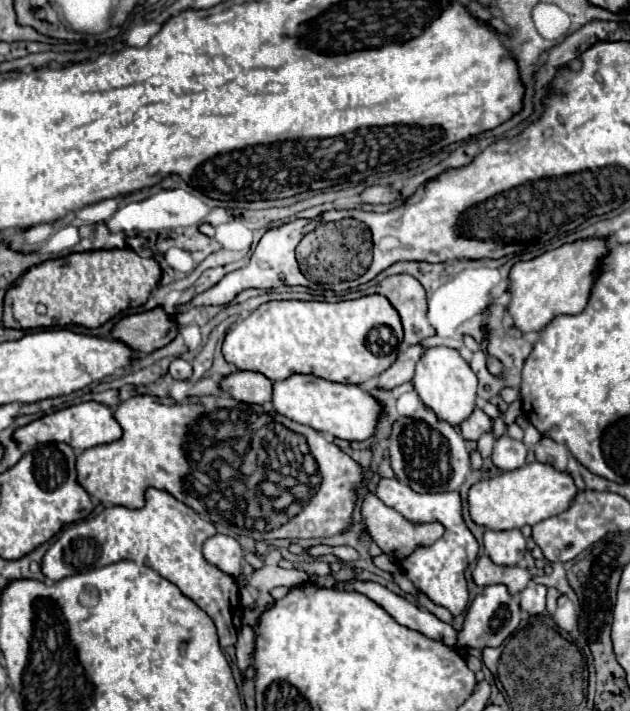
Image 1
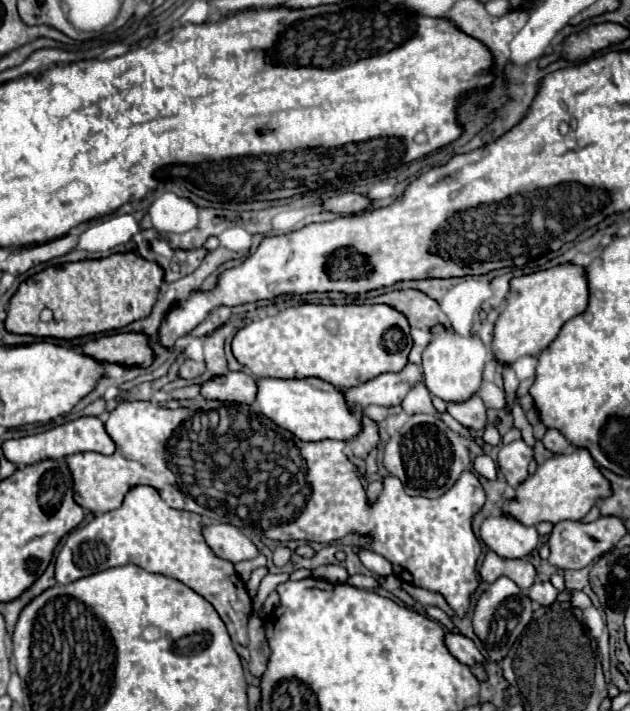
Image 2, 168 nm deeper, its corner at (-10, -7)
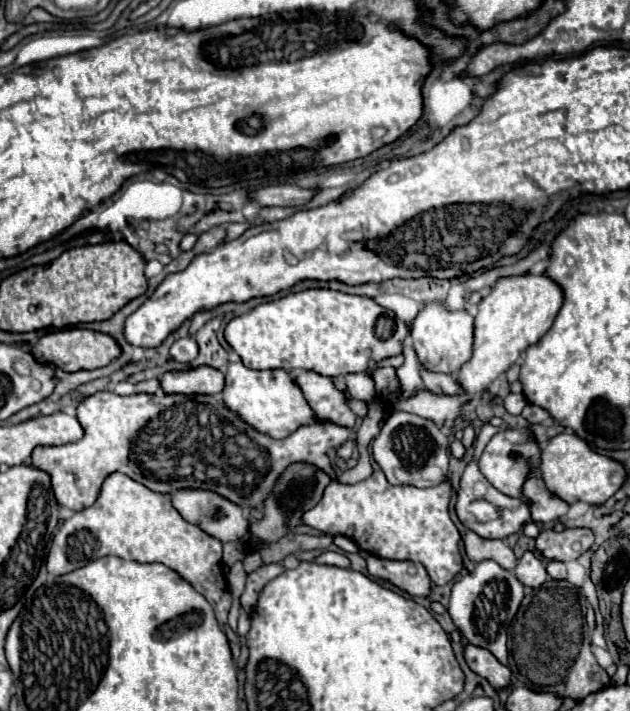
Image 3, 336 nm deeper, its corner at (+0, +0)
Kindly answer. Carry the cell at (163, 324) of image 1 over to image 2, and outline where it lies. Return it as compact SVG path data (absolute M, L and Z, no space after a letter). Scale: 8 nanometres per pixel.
M124 332L88 340L86 344L82 344L82 352L100 364L148 368L154 360L148 338L140 336L140 332Z

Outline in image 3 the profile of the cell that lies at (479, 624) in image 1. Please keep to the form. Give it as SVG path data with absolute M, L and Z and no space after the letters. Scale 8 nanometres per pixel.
M482 561L472 573L454 583L448 611L468 643L488 649L504 665L508 661L508 627L520 607L522 597L524 585L514 577L512 571L502 569L496 561Z

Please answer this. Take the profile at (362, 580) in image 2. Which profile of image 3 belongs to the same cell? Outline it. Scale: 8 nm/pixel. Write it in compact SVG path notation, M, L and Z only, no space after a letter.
M370 555L366 559L368 573L376 579L390 581L398 589L406 591L412 597L430 597L432 581L426 573L426 569L412 561L388 561Z

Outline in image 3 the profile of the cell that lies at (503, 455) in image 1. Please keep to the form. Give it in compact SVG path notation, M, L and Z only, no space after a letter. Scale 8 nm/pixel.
M500 429L486 445L484 453L480 455L478 467L498 491L502 491L510 497L522 497L520 489L522 489L522 483L528 473L528 459L530 459L530 465L538 467L538 445L534 443L534 439L532 437L528 439L528 435L524 435L518 429L508 429L508 431Z

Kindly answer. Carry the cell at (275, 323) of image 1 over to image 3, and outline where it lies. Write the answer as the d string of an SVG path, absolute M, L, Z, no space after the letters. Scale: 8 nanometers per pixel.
M306 289L302 293L290 293L282 299L262 303L252 311L234 317L224 331L228 345L240 355L242 363L250 369L306 369L324 377L362 373L378 365L382 359L400 355L406 335L408 327L392 311L380 307L376 301L360 295L346 295L332 289Z

